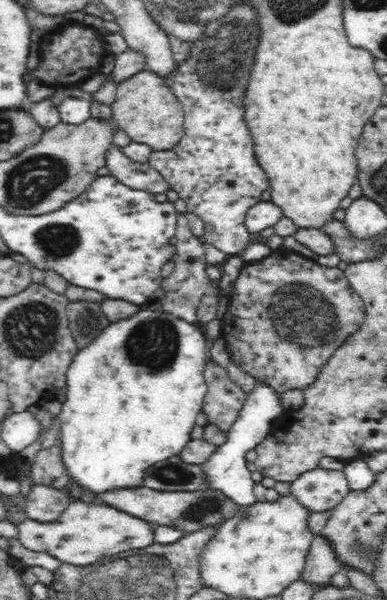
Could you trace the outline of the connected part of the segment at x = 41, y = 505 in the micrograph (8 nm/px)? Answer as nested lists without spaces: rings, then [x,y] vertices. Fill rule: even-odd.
[[[35,484],[25,499],[25,513],[37,522],[55,522],[69,506],[71,500],[65,492],[44,484]]]

